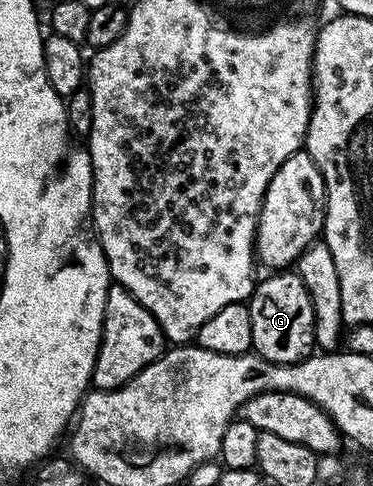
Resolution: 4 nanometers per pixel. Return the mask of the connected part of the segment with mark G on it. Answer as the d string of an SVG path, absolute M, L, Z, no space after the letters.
M277 271L266 281L258 280L247 304L251 315L252 352L280 365L302 361L314 352L315 311L311 307L311 295L307 295L307 287L296 271Z

